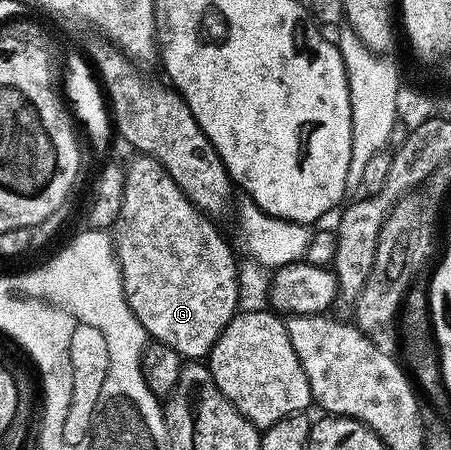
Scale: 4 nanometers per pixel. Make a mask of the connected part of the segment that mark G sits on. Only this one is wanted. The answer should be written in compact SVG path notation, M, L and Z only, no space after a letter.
M137 154L132 158L136 159L130 160L124 167L122 213L118 217L118 221L114 228L114 246L116 249L116 259L120 262L122 281L124 282L124 296L136 320L142 324L145 332L147 332L155 342L166 345L170 349L174 349L174 353L178 353L181 360L203 360L212 352L212 346L218 341L222 329L226 329L226 325L238 314L238 308L241 306L241 304L239 305L240 283L236 280L236 255L232 252L231 245L224 240L223 233L216 228L219 226L217 226L213 220L209 219L208 216L203 215L200 210L188 200L186 193L182 193L182 189L178 189L178 185L174 185L174 177L170 177L170 173L166 173L166 169L159 161L151 159L148 155L141 154Z

